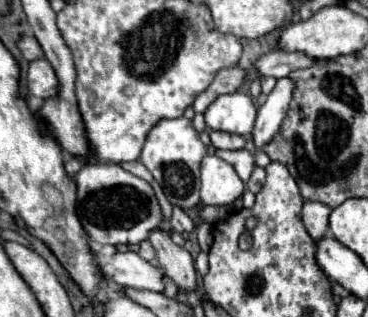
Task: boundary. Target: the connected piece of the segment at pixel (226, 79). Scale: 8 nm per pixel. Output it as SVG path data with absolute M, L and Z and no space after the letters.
M231 67L231 69L223 69L217 73L217 77L213 79L213 83L197 95L197 99L193 101L193 109L195 113L205 113L205 109L223 93L235 93L237 87L245 81L245 71L241 67Z

